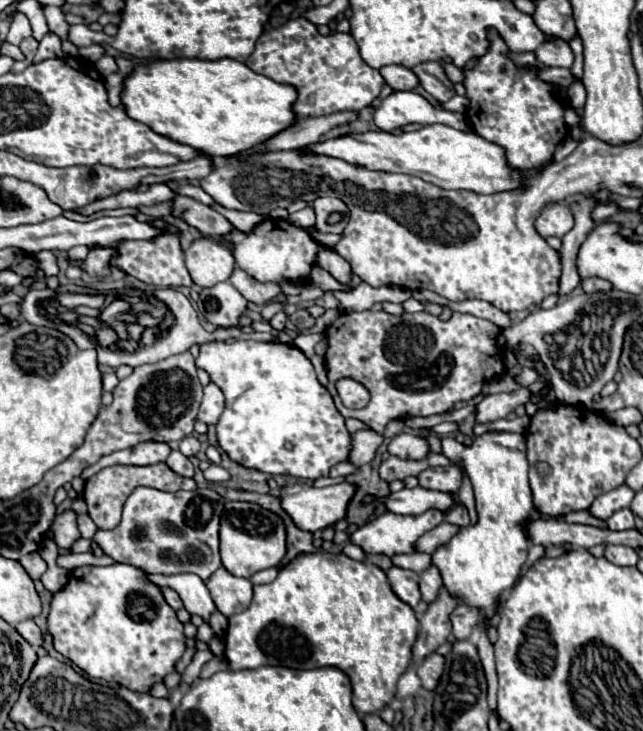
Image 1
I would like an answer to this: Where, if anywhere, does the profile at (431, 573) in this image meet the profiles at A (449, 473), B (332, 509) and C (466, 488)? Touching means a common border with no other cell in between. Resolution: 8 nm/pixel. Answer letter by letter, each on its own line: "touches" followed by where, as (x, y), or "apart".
A: apart
B: apart
C: apart

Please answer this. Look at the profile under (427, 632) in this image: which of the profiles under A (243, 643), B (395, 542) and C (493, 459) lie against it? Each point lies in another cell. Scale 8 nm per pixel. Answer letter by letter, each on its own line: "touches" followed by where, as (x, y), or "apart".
A: touches (414, 638)
B: apart
C: touches (451, 595)

